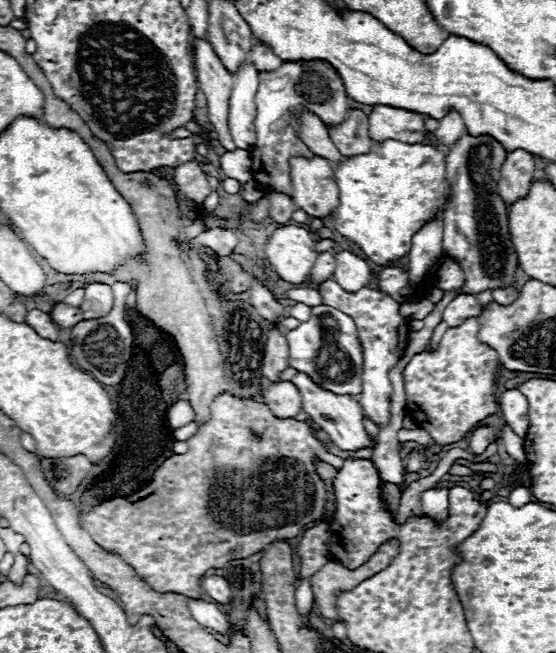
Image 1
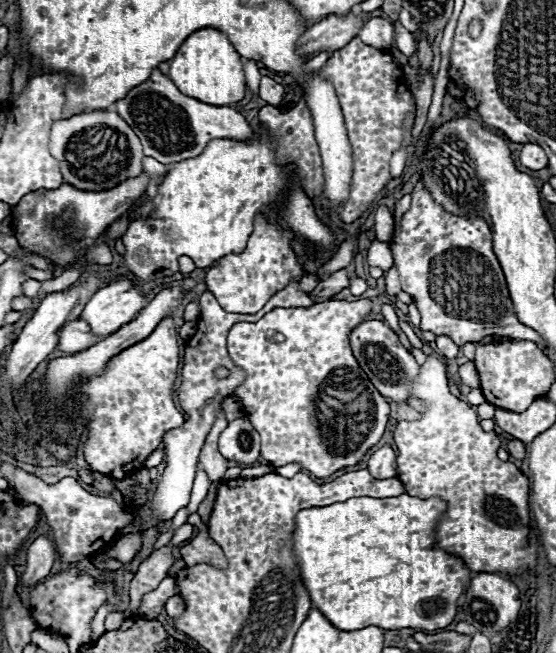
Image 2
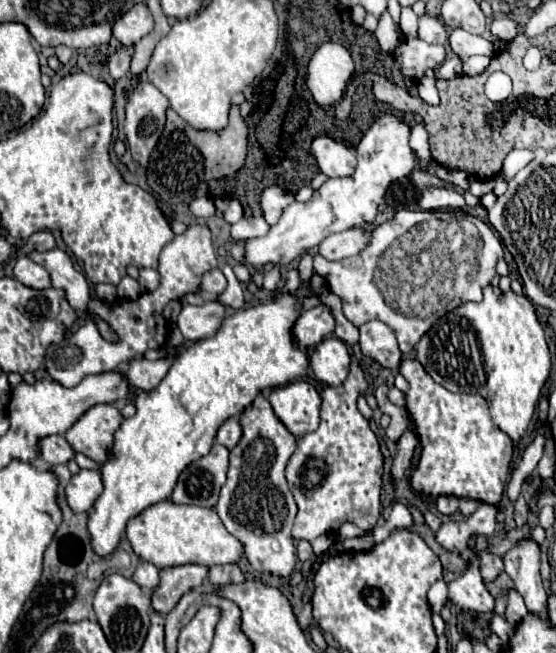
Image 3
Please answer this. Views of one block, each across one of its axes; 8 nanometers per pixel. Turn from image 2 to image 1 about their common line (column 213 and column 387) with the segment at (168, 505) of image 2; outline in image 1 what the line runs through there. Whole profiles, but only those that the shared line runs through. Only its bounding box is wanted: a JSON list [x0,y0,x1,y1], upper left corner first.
[318,280,408,428]

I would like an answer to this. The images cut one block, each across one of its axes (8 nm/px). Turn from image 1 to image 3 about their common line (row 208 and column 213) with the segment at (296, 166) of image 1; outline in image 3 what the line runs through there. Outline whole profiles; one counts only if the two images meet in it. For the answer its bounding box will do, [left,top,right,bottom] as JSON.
[178,300,224,342]

